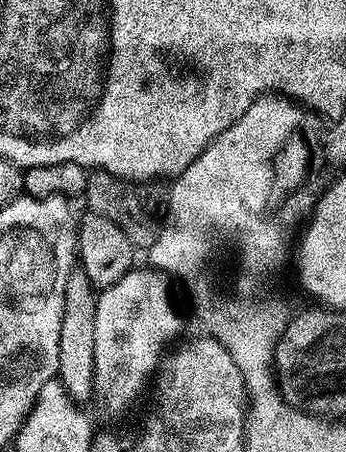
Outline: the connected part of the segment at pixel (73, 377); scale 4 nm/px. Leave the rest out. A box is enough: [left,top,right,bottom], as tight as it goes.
[57,270,96,404]

